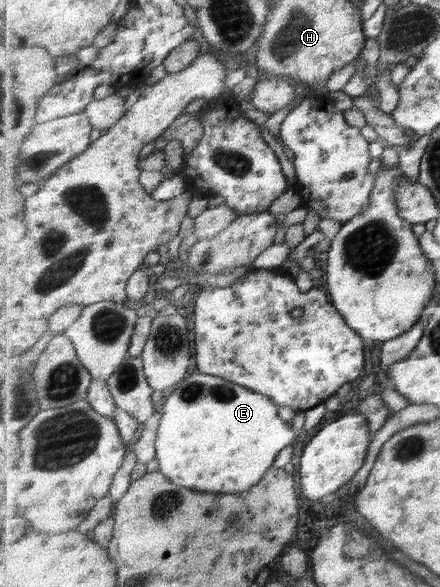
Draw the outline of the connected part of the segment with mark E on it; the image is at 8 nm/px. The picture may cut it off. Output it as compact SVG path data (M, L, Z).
M200 370L171 392L163 409L157 442L158 470L180 486L204 492L232 494L250 490L273 468L280 452L298 438L292 422L283 420L280 406L270 396Z

